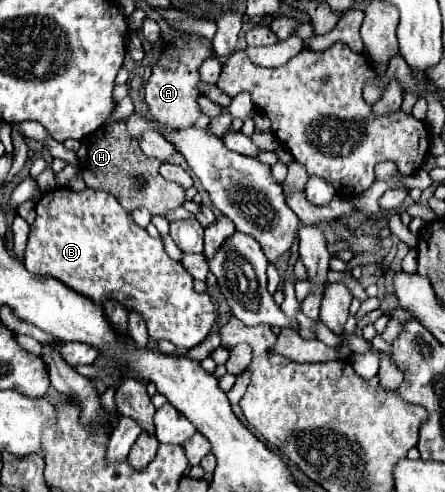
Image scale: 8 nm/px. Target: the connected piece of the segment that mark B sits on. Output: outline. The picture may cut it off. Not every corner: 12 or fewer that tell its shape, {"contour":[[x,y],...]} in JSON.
{"contour":[[115,196],[39,198],[23,258],[181,352],[211,296]]}

